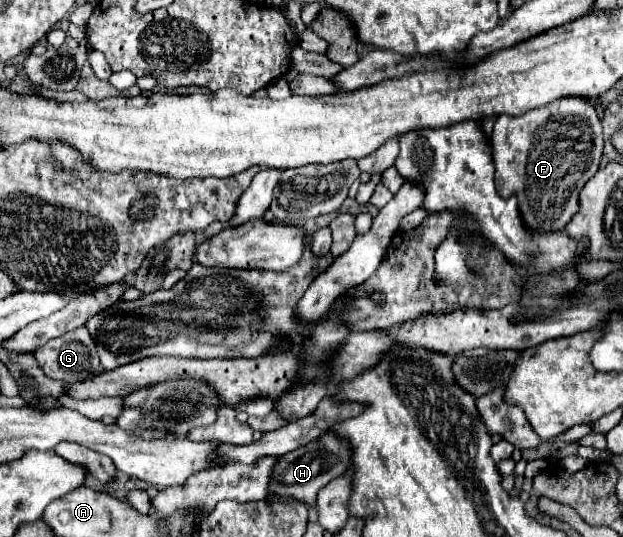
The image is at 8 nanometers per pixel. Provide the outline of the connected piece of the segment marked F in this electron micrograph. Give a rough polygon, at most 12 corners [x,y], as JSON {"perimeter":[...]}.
{"perimeter":[[588,98],[492,130],[496,186],[534,232],[564,230],[598,172]]}

